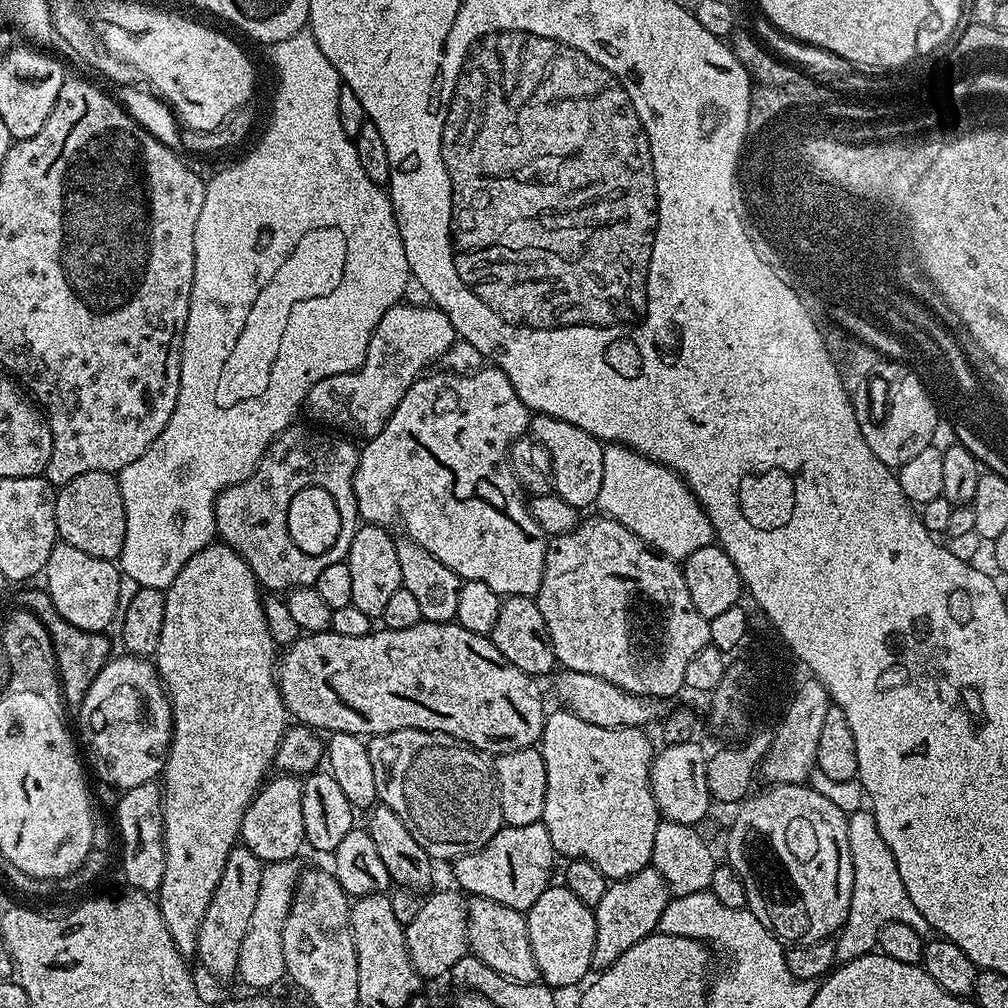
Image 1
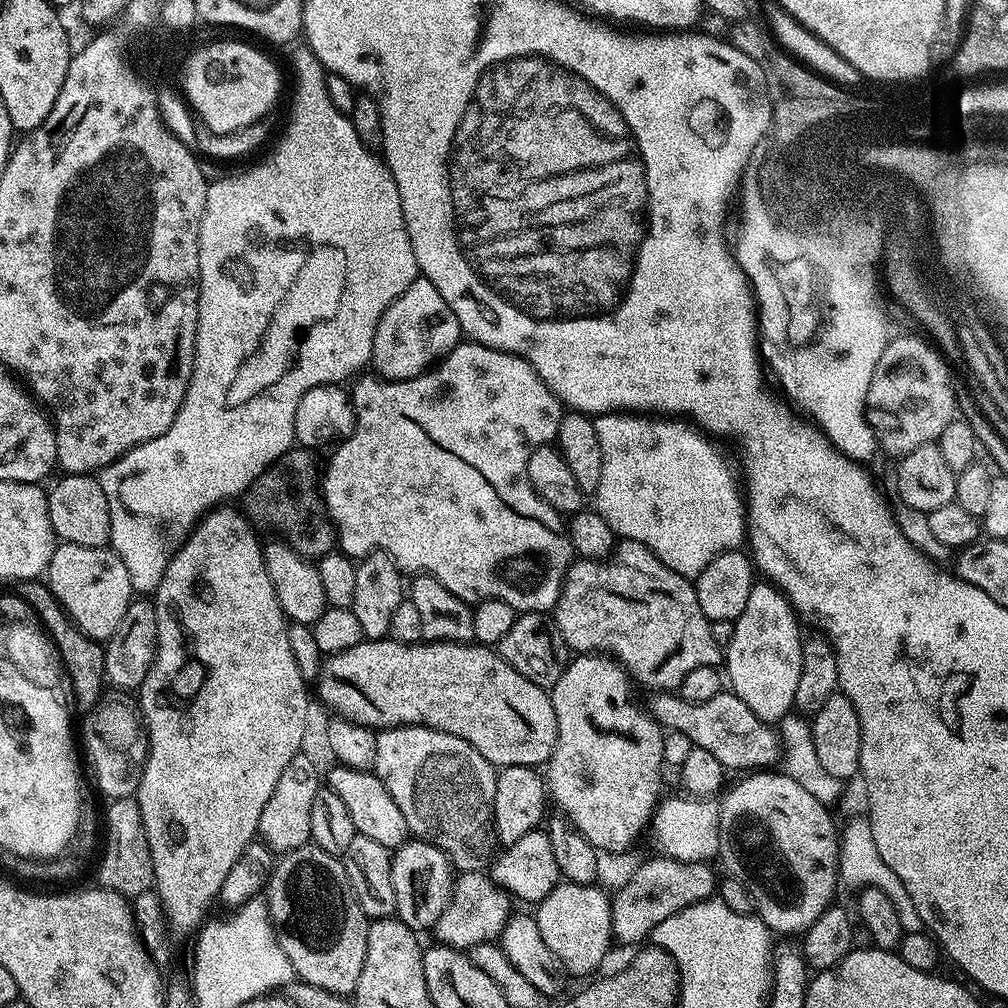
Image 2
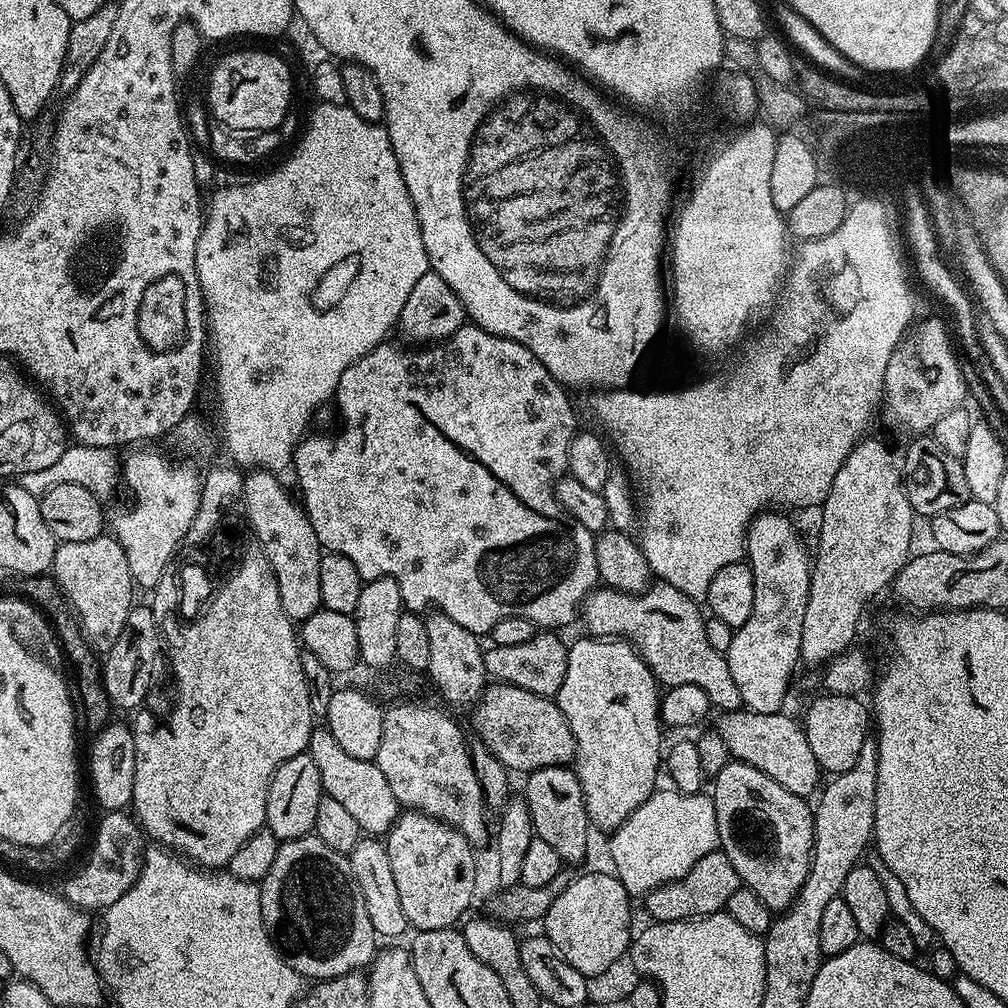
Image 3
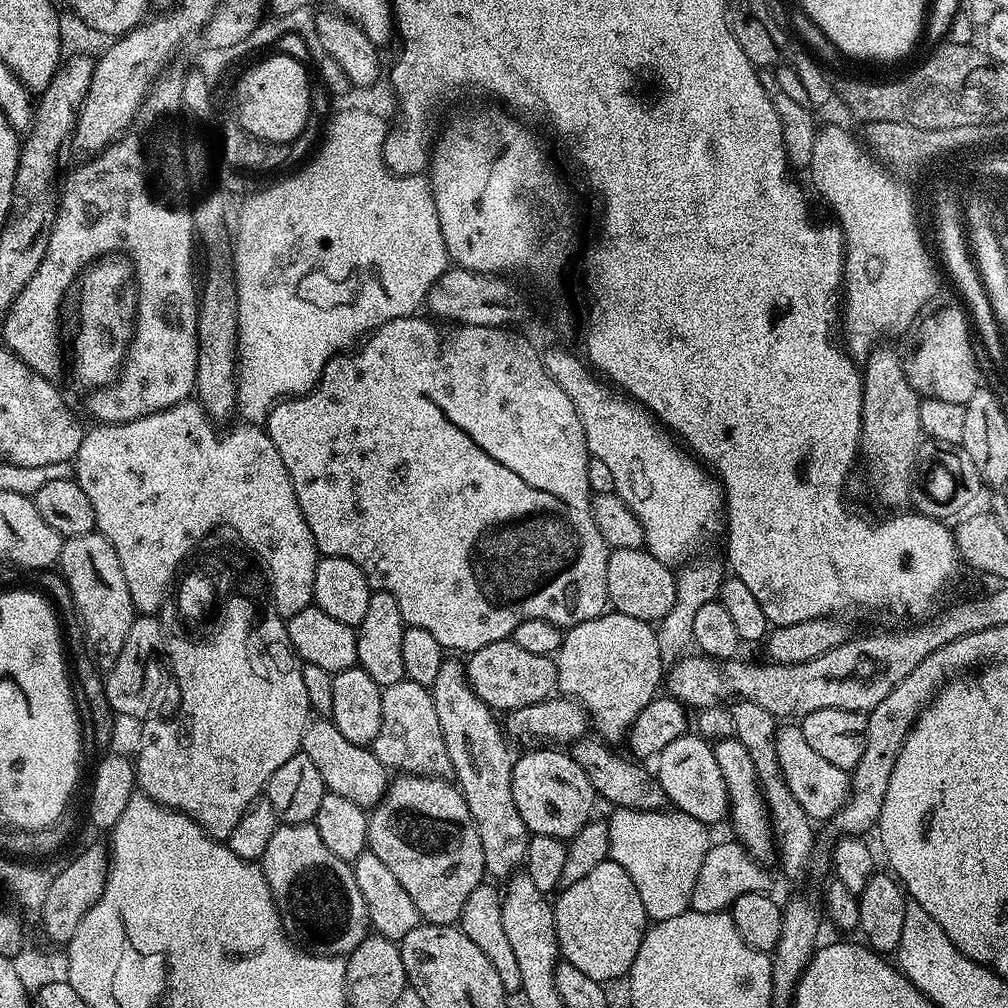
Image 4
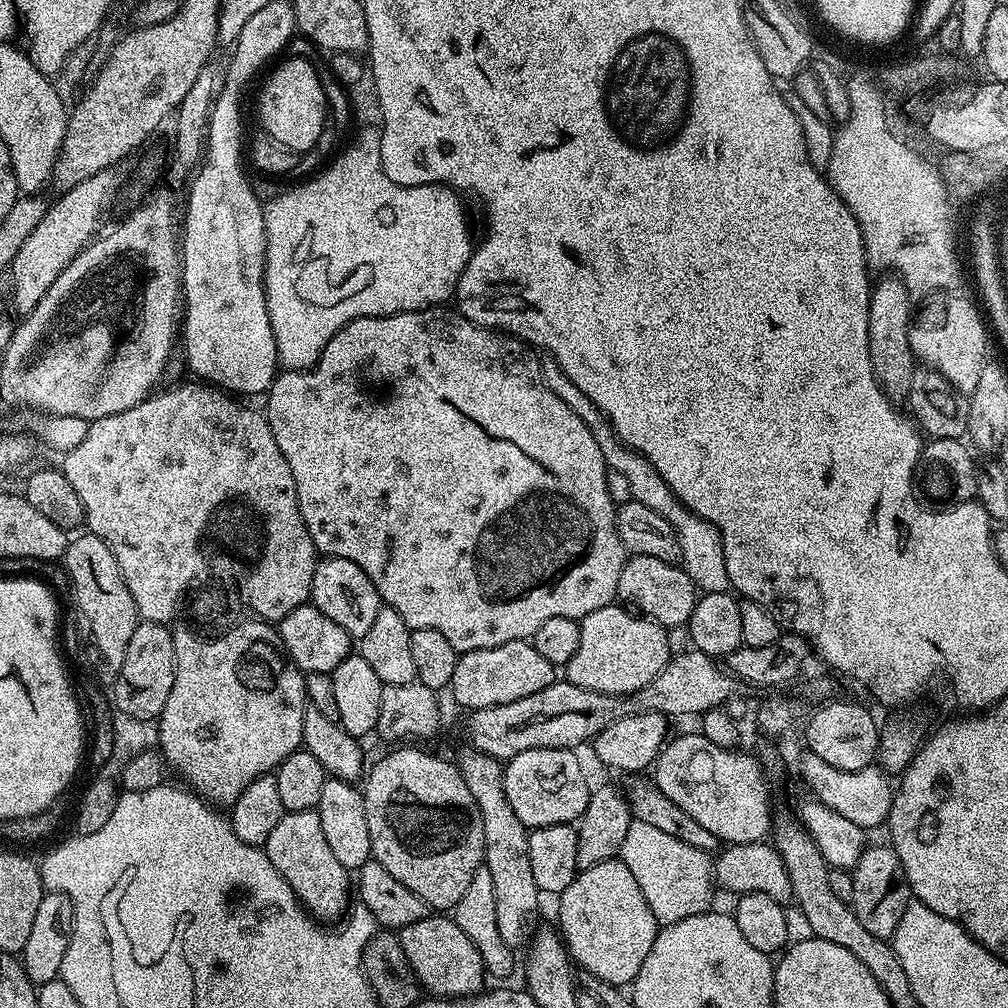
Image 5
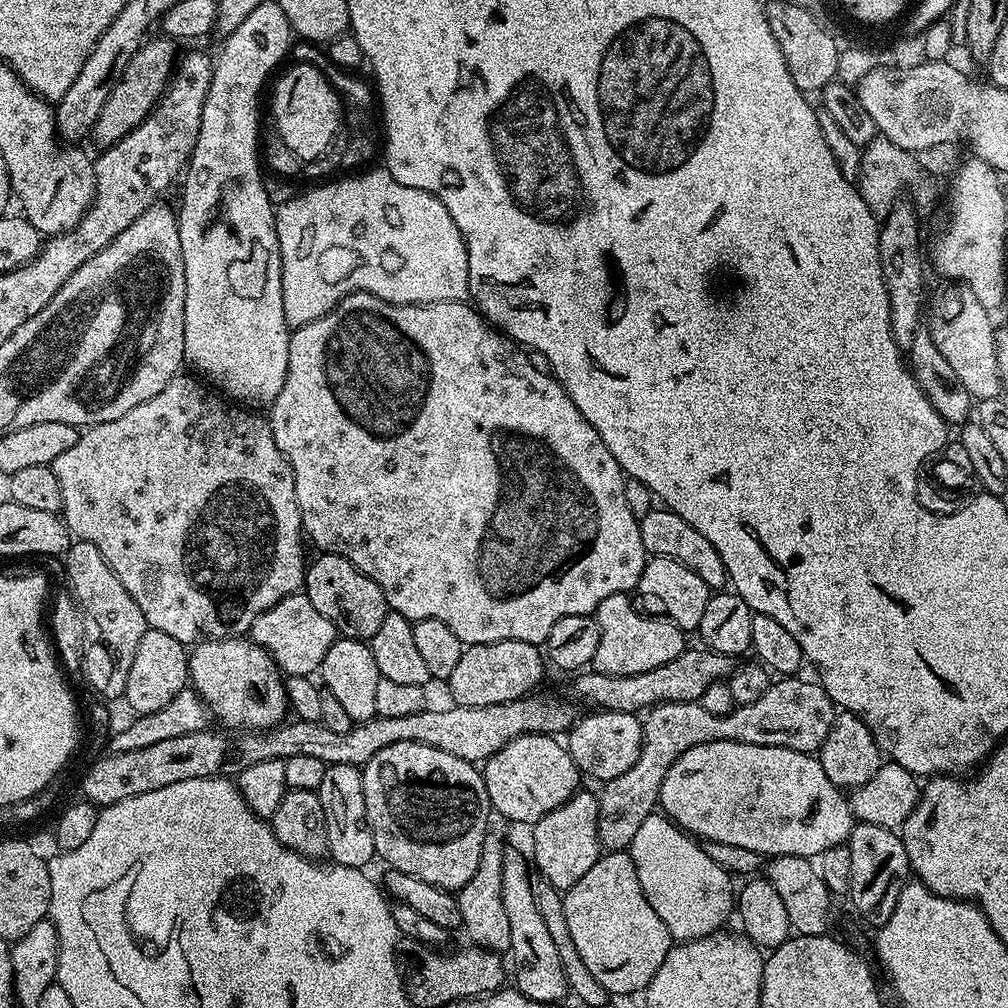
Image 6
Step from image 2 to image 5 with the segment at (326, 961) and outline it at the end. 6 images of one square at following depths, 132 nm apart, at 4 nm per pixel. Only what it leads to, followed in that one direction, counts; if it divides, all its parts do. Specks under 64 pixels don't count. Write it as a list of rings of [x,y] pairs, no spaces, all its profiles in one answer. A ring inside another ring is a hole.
[[[315,810],[310,812],[285,812],[274,826],[270,838],[264,843],[264,852],[286,878],[290,890],[304,905],[305,912],[317,922],[336,922],[349,911],[348,876],[349,869],[334,858],[326,834],[322,834],[322,822]]]

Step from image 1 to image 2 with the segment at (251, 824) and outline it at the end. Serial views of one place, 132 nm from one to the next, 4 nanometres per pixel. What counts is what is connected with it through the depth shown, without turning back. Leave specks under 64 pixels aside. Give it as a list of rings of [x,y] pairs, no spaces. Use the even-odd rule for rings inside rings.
[[[307,754],[290,758],[274,785],[274,794],[270,794],[266,806],[262,806],[258,836],[269,850],[276,854],[293,852],[312,840],[310,809],[314,806],[314,794],[318,794],[321,786],[321,773],[320,776],[316,773],[316,764]]]

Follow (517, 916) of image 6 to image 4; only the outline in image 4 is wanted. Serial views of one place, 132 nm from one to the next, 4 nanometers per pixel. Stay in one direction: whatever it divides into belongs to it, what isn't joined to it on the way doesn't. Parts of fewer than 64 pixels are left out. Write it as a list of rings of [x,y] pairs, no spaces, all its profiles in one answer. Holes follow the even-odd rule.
[[[445,658],[442,662],[442,668],[438,670],[438,678],[434,678],[430,691],[432,693],[432,701],[434,702],[434,710],[438,710],[438,726],[442,726],[442,738],[446,742],[446,754],[450,754],[450,762],[452,763],[455,783],[458,785],[460,793],[466,798],[466,806],[470,806],[470,814],[478,826],[478,838],[482,838],[482,858],[484,859],[485,873],[487,873],[489,877],[501,876],[501,878],[507,878],[525,863],[528,855],[530,833],[526,826],[526,822],[522,822],[522,814],[518,814],[518,806],[514,806],[514,790],[512,789],[512,766],[514,763],[514,755],[512,756],[511,750],[508,749],[507,742],[504,741],[505,733],[502,731],[501,721],[500,724],[496,721],[496,719],[498,719],[497,713],[493,711],[493,709],[488,708],[486,702],[482,702],[482,698],[478,698],[478,694],[474,694],[474,690],[468,685],[468,674],[463,659]]]

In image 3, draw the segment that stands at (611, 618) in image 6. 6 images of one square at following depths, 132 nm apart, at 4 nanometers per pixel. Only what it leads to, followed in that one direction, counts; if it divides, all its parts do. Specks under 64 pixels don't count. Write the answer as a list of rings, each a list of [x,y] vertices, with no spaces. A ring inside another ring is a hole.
[[[619,638],[587,639],[571,641],[568,650],[568,661],[566,662],[566,678],[562,678],[562,686],[557,690],[554,699],[557,706],[562,710],[566,722],[574,734],[574,742],[576,743],[574,771],[582,786],[582,794],[584,795],[584,805],[588,811],[588,819],[595,827],[597,824],[600,828],[615,830],[618,826],[622,826],[622,822],[626,822],[626,818],[630,818],[630,814],[634,814],[634,810],[638,810],[638,806],[642,806],[642,802],[646,802],[646,798],[650,798],[652,793],[657,791],[658,783],[656,784],[656,775],[659,772],[661,775],[662,772],[662,748],[660,752],[660,731],[662,731],[662,725],[660,723],[660,697],[662,692],[658,687],[655,674],[648,669],[646,662],[641,658],[639,652],[632,647],[629,641]]]

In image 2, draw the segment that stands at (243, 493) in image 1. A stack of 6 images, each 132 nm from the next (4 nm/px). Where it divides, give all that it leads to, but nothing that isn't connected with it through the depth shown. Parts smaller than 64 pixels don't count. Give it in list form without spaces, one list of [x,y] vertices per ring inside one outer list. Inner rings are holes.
[[[293,447],[282,463],[277,462],[263,472],[242,497],[242,508],[249,520],[277,528],[284,535],[281,536],[283,543],[305,558],[322,557],[338,544],[336,526],[325,515],[324,502],[318,491],[318,468],[316,472],[316,460],[312,456],[315,455],[309,449]]]

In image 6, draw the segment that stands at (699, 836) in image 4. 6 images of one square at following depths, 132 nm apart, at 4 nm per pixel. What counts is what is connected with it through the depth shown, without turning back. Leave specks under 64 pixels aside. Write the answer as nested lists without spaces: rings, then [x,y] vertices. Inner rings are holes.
[[[663,814],[648,816],[634,834],[630,855],[634,870],[638,870],[638,882],[642,882],[642,894],[646,894],[646,902],[654,906],[654,914],[666,922],[666,930],[670,930],[673,941],[697,940],[711,932],[719,932],[727,925],[724,923],[727,922],[728,915],[733,915],[734,912],[733,877],[722,870],[722,866],[718,866],[718,862],[714,862],[710,854],[706,854],[706,850],[680,825]]]

